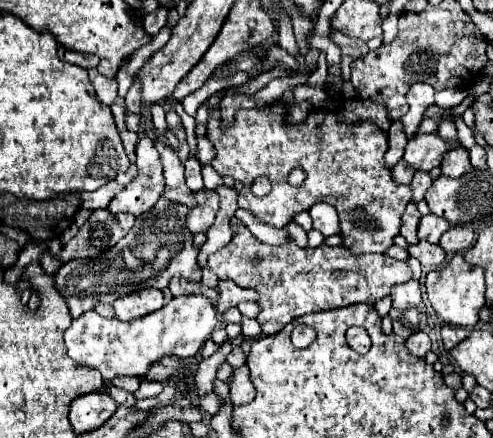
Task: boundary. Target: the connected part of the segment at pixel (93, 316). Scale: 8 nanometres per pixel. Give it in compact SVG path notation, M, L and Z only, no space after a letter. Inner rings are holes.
M202 294L176 296L160 310L138 318L136 322L120 322L116 318L102 318L94 310L84 312L64 332L68 356L80 364L100 370L104 380L114 376L144 376L146 370L162 356L190 358L196 356L202 344L216 328L218 312L214 304Z

